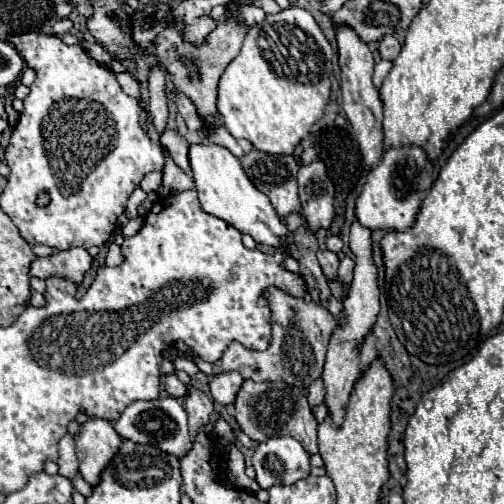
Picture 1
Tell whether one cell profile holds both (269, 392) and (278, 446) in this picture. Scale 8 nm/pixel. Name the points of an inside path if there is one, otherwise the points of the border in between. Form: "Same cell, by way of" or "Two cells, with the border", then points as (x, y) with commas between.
Two cells, with the border (255, 444), (268, 441), (276, 436), (291, 436), (299, 441), (303, 449), (310, 453), (310, 455)

